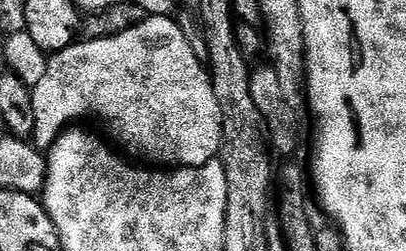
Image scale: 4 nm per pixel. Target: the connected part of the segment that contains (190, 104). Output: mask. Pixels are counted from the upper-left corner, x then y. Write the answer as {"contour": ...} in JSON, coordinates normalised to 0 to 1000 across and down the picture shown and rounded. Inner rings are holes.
{"contour":[[[362,64],[340,92],[337,104],[320,104],[310,124],[293,127],[271,151],[192,159],[160,199],[148,199],[143,215],[128,219],[116,255],[116,287],[106,299],[106,319],[79,347],[81,414],[86,446],[86,510],[76,546],[79,578],[94,598],[111,606],[131,578],[133,558],[172,514],[197,470],[241,470],[249,486],[268,498],[268,518],[310,582],[318,598],[330,598],[337,614],[350,614],[357,629],[369,629],[369,649],[404,653],[416,669],[443,669],[451,661],[498,661],[527,641],[544,606],[544,530],[549,526],[549,478],[539,446],[539,398],[530,398],[530,351],[525,315],[515,307],[507,251],[490,223],[480,223],[480,191],[461,159],[461,143],[446,120],[443,84],[416,64]]]}

